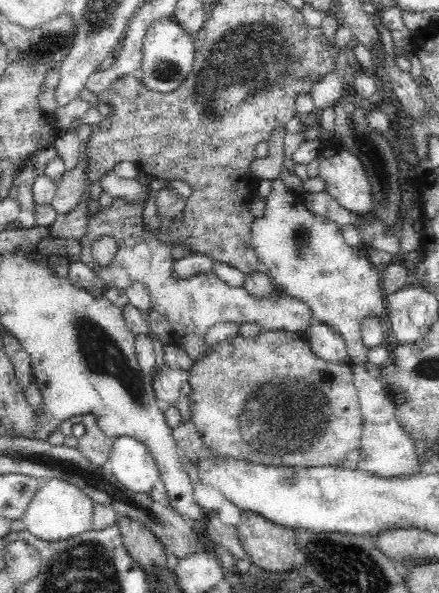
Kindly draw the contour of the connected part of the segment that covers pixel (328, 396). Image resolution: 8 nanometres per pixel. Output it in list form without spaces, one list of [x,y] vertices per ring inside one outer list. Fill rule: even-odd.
[[[262,330],[262,334],[256,336],[256,338],[231,337],[229,340],[215,342],[206,355],[193,362],[188,372],[188,380],[191,385],[191,393],[188,395],[190,422],[194,423],[194,426],[198,429],[198,434],[202,437],[203,443],[213,452],[217,452],[218,456],[245,458],[247,461],[274,466],[313,468],[326,465],[327,467],[338,467],[351,450],[359,448],[363,434],[363,420],[357,388],[353,383],[353,365],[345,362],[336,364],[318,358],[311,349],[310,343],[298,340],[299,335],[282,330]]]

